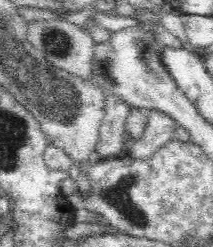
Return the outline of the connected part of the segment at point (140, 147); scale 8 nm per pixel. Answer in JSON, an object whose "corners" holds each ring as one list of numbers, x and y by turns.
{"corners":[[148,109,145,115,147,124,143,133,126,150,131,156,140,160,150,156,156,148,164,146,166,142,174,138,175,130,179,127,175,118,165,112]]}

